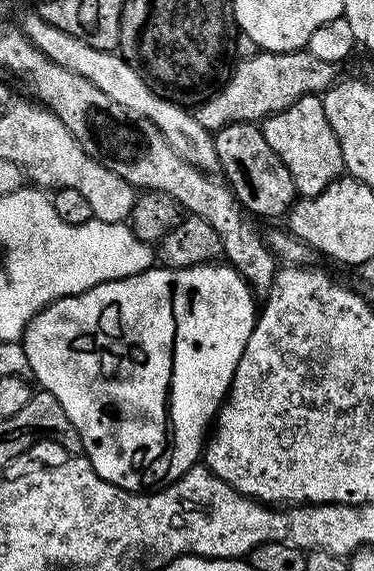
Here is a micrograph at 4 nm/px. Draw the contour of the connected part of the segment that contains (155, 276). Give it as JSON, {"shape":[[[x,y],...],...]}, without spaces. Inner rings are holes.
{"shape":[[[207,264],[190,266],[187,270],[167,270],[151,268],[131,278],[121,278],[115,282],[102,282],[82,294],[73,294],[67,298],[58,298],[42,309],[32,320],[26,323],[26,330],[20,339],[24,348],[24,356],[28,356],[30,374],[33,381],[41,389],[46,390],[56,400],[60,400],[60,408],[68,412],[68,420],[76,428],[82,441],[84,456],[96,468],[96,472],[108,484],[116,484],[125,490],[141,491],[143,488],[161,488],[178,478],[185,476],[199,461],[204,450],[204,439],[208,427],[213,423],[217,413],[222,409],[230,393],[232,376],[236,372],[236,364],[240,364],[240,356],[244,352],[244,344],[248,344],[248,336],[252,336],[252,328],[256,321],[255,291],[235,272],[229,264]]]}

